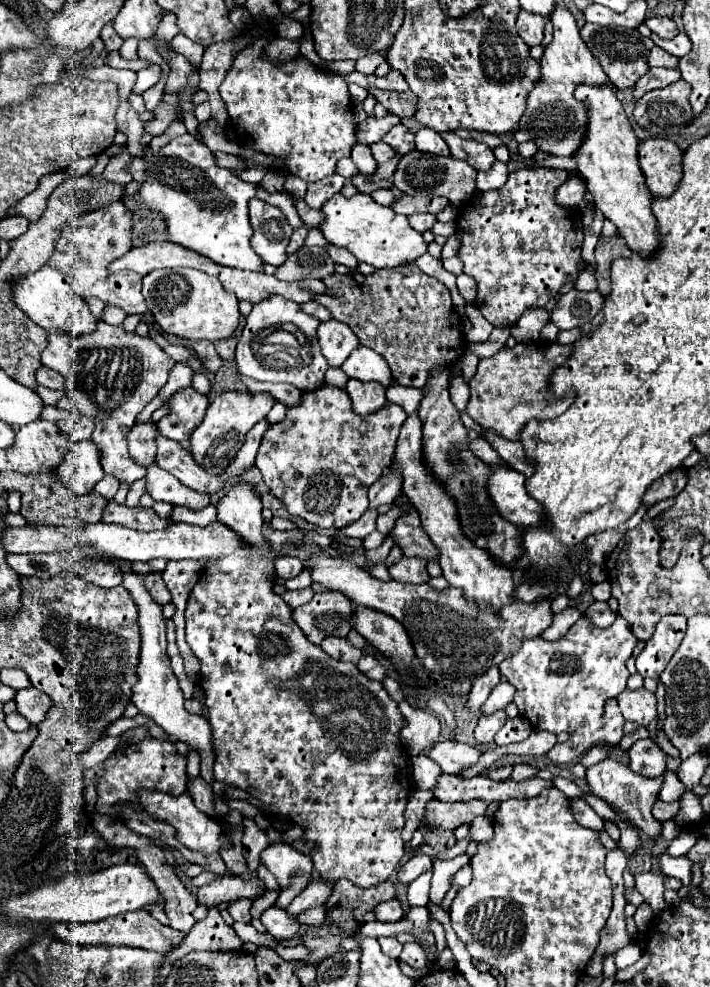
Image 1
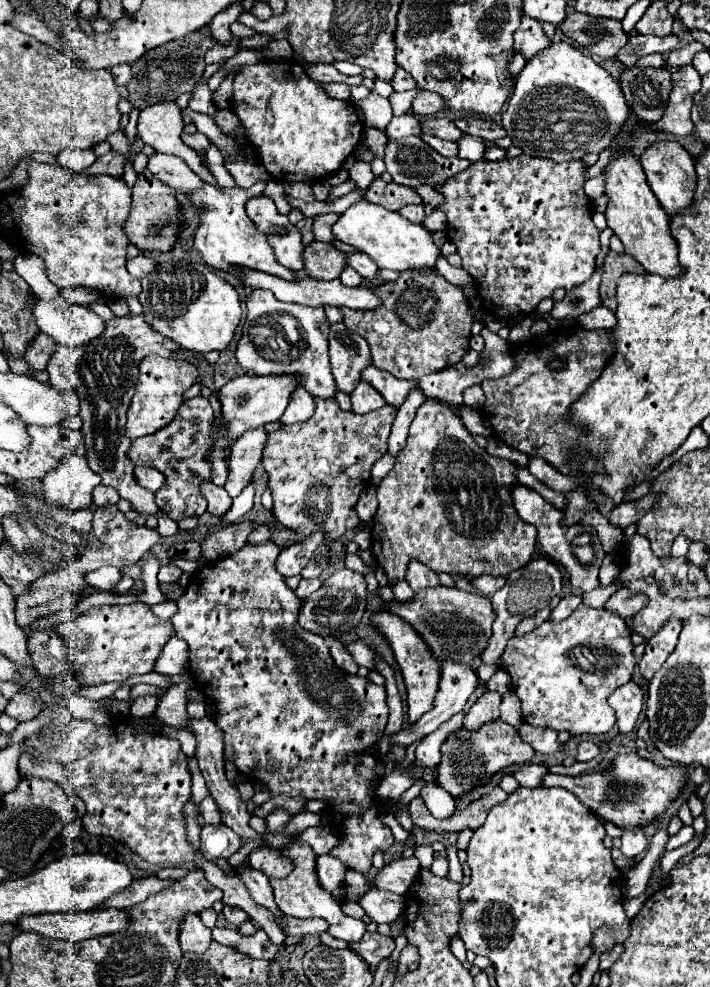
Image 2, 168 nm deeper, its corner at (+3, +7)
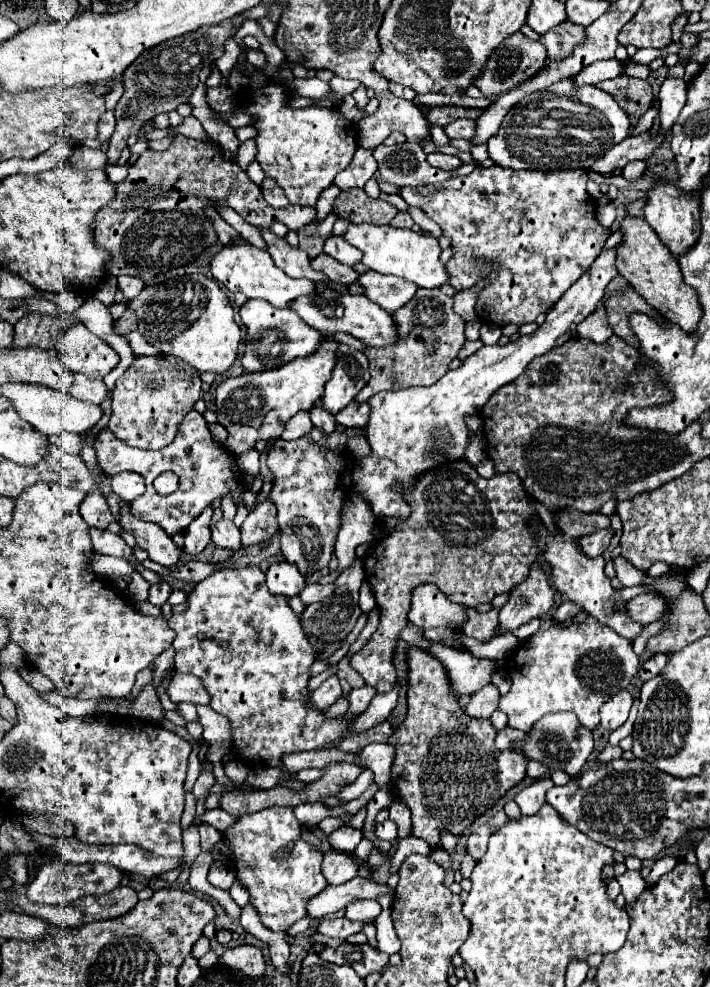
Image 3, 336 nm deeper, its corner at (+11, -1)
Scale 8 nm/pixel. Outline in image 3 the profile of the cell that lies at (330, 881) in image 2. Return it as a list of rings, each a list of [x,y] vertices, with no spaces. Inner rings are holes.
[[[331,852],[323,858],[321,872],[327,884],[343,884],[357,876],[357,862],[345,852]]]

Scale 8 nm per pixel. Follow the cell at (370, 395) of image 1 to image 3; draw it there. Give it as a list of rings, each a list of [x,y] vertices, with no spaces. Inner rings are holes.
[[[351,402],[347,408],[343,408],[343,412],[339,412],[335,416],[335,420],[345,426],[345,428],[361,428],[367,424],[369,420],[369,414],[371,414],[371,408],[363,402]]]

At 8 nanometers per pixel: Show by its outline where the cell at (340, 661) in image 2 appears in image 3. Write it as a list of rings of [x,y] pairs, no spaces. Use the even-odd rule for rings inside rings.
[[[329,676],[317,690],[311,694],[311,704],[317,708],[329,708],[341,696],[341,682],[337,676]]]

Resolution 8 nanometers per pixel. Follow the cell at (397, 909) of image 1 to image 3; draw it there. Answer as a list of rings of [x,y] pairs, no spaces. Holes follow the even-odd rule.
[[[357,900],[347,906],[345,916],[353,922],[373,922],[381,914],[381,906],[377,900]]]

